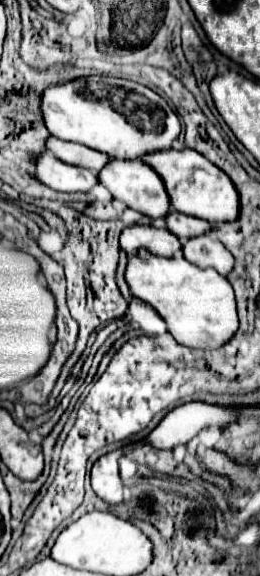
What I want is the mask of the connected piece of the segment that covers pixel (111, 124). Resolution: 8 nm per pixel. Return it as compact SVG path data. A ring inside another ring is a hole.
M89 75L49 85L39 95L39 101L43 123L51 135L87 145L117 159L137 159L151 151L171 149L173 139L181 131L177 113L161 95L141 83L119 77Z

